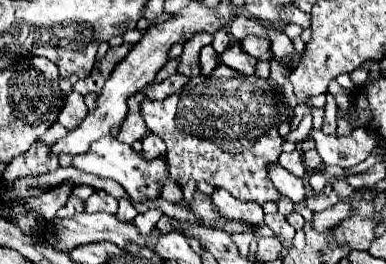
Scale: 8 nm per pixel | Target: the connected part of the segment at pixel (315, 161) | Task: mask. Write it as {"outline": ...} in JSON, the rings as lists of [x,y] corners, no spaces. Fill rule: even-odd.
{"outline":[[[307,150],[307,152],[303,152],[303,164],[305,164],[305,168],[311,170],[311,172],[323,168],[323,160],[321,160],[321,156],[319,156],[315,150]]]}

